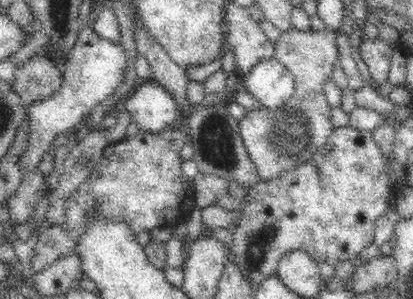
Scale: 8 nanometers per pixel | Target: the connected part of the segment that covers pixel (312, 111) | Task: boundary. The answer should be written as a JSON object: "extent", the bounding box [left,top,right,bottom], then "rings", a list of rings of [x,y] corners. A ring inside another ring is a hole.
{"extent":[240,28,339,183],"rings":[[[295,28],[282,34],[275,48],[275,58],[296,77],[296,94],[282,110],[248,110],[248,116],[240,120],[240,134],[256,167],[259,183],[280,179],[296,165],[310,160],[334,128],[323,84],[331,78],[332,68],[339,60],[336,32],[327,28],[323,32],[300,32]]]}

